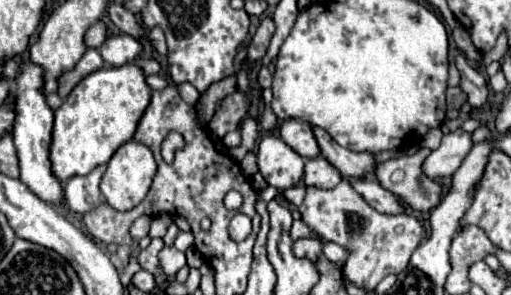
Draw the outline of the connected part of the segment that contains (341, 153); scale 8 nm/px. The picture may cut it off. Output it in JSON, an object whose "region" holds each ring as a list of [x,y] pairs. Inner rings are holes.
{"region":[[[312,127],[314,137],[320,147],[320,155],[326,157],[344,177],[364,177],[374,171],[372,153],[356,153],[346,147],[340,147],[322,127]]]}

